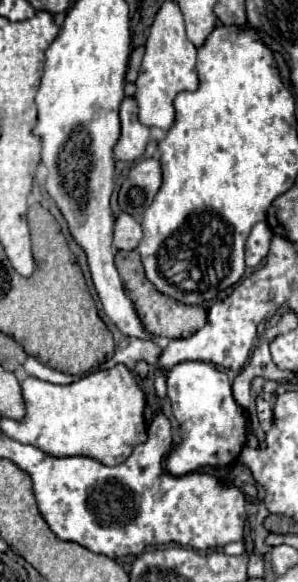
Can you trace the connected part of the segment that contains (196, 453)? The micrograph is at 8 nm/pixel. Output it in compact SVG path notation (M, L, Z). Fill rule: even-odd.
M205 361L177 363L167 371L167 395L171 399L173 415L181 425L181 445L167 457L167 471L185 475L205 465L225 467L237 461L245 441L247 427L243 409L233 399L231 383L225 371Z

